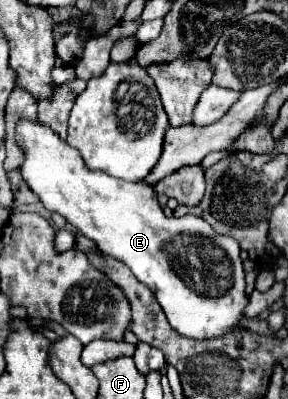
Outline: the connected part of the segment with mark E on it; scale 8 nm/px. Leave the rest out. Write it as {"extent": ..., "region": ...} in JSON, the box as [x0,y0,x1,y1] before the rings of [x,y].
{"extent":[17,121,249,339],"region":[[[19,121],[17,139],[27,155],[21,165],[23,179],[29,183],[31,191],[39,195],[45,209],[51,213],[61,213],[79,233],[95,241],[105,257],[113,257],[125,263],[141,283],[155,291],[167,321],[177,333],[189,339],[219,339],[229,331],[241,329],[241,321],[245,317],[243,311],[249,305],[249,295],[245,293],[245,271],[239,257],[241,249],[233,237],[215,235],[211,225],[197,215],[165,217],[157,203],[157,193],[147,181],[131,183],[87,169],[77,149],[71,149],[65,141],[59,139],[59,135],[45,129],[45,125],[37,121]]]}

